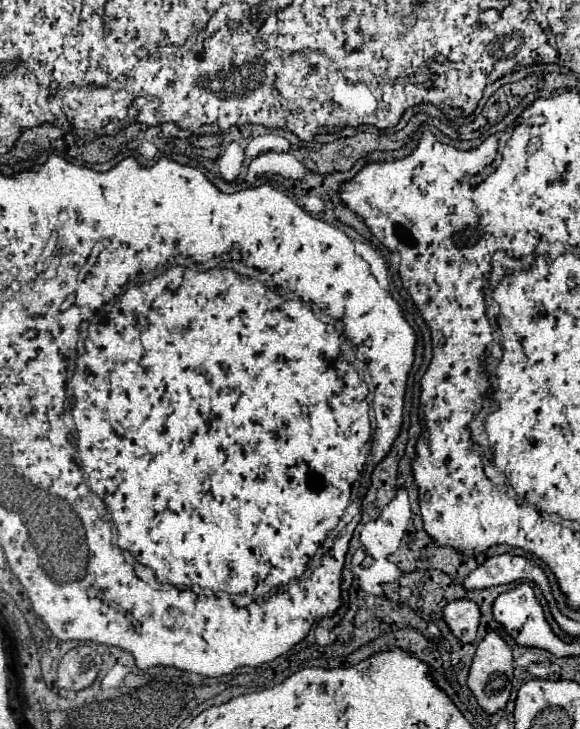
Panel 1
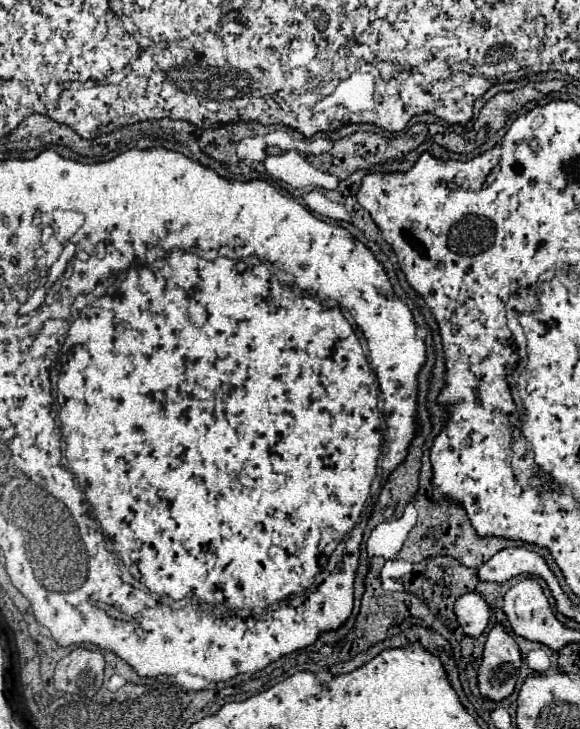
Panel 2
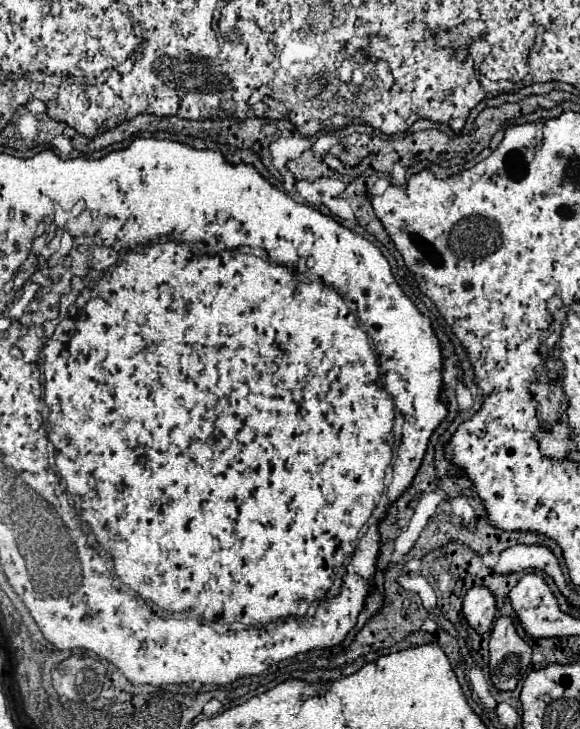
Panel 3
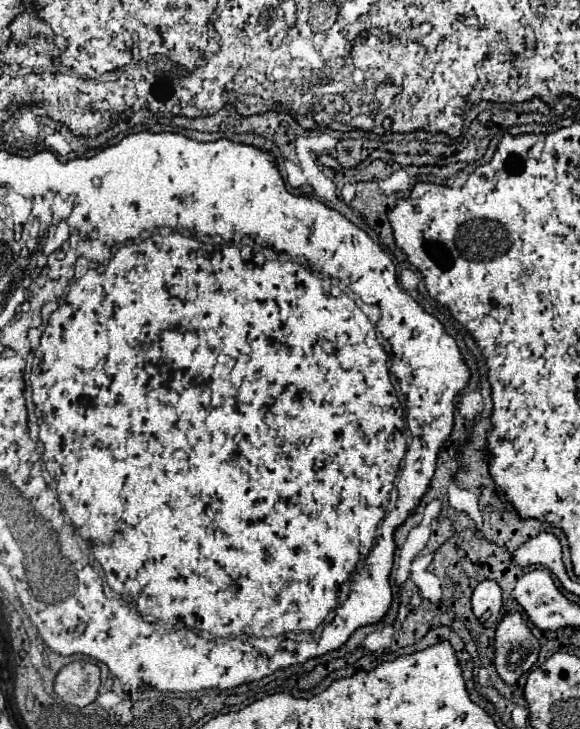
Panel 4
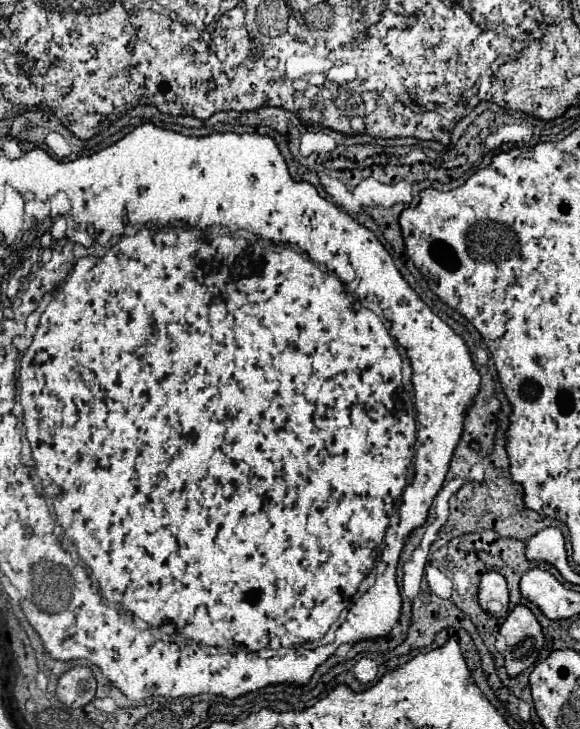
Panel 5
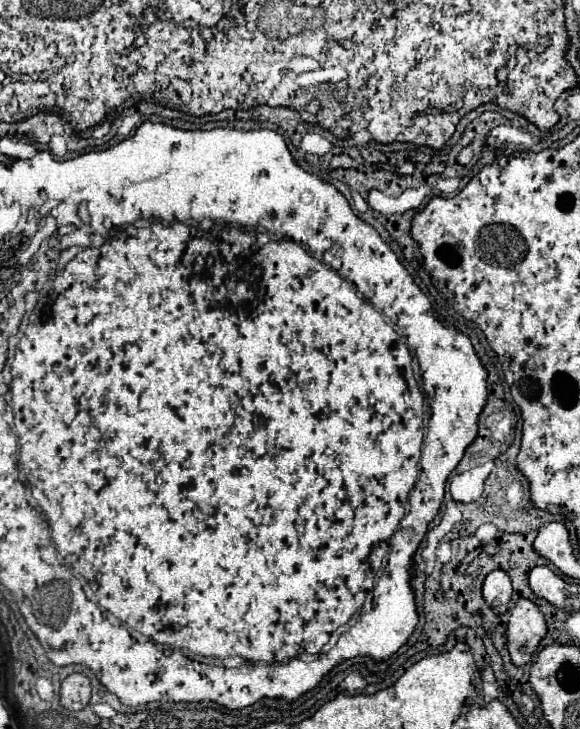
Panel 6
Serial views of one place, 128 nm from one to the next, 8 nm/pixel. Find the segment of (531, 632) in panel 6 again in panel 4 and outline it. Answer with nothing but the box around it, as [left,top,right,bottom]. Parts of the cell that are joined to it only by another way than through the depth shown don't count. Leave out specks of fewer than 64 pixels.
[494,612,540,684]

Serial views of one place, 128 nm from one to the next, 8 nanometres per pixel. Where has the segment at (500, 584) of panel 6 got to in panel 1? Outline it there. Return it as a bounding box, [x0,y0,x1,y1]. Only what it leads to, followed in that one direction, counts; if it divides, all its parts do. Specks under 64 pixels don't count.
[442,600,480,642]

